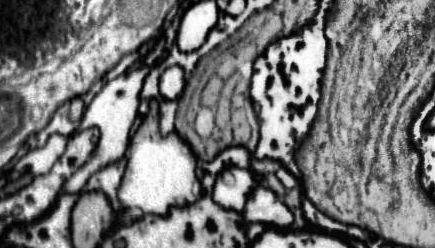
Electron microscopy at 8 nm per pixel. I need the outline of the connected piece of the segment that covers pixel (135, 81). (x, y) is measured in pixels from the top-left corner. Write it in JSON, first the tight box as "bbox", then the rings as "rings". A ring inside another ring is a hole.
{"bbox":[64,61,148,193],"rings":[[[138,61],[134,63],[126,75],[118,77],[118,79],[112,79],[108,81],[102,91],[94,97],[94,101],[87,105],[84,115],[79,123],[77,131],[81,130],[83,126],[98,127],[100,129],[100,139],[98,139],[98,145],[92,153],[92,157],[84,163],[84,167],[78,169],[78,173],[74,173],[66,183],[64,183],[64,193],[80,193],[82,187],[86,185],[86,181],[98,173],[100,169],[104,169],[106,165],[110,163],[116,163],[124,157],[126,149],[128,149],[128,143],[130,143],[130,129],[138,117],[138,105],[140,105],[140,89],[142,89],[142,83],[144,83],[144,77],[148,75],[148,67]]]}

